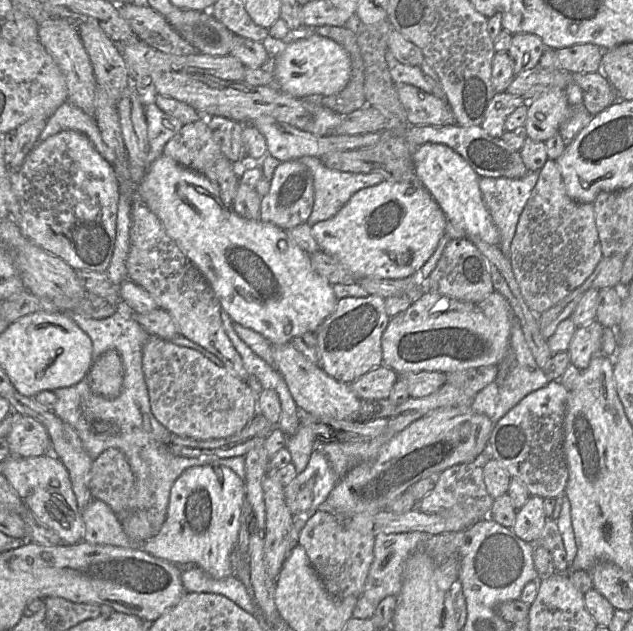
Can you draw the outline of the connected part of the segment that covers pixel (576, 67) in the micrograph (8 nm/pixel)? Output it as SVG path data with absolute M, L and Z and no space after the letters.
M576 44L556 49L558 68L576 73L602 72L603 49L594 44Z

